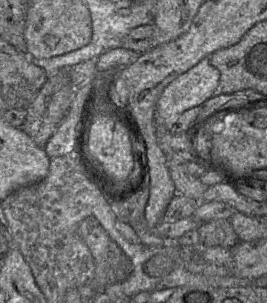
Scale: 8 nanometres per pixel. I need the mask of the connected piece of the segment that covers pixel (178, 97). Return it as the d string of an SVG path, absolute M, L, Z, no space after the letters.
M209 57L203 58L198 64L165 87L156 104L157 124L163 127L165 131L170 129L184 111L202 105L211 98L219 82L219 70L211 65Z

